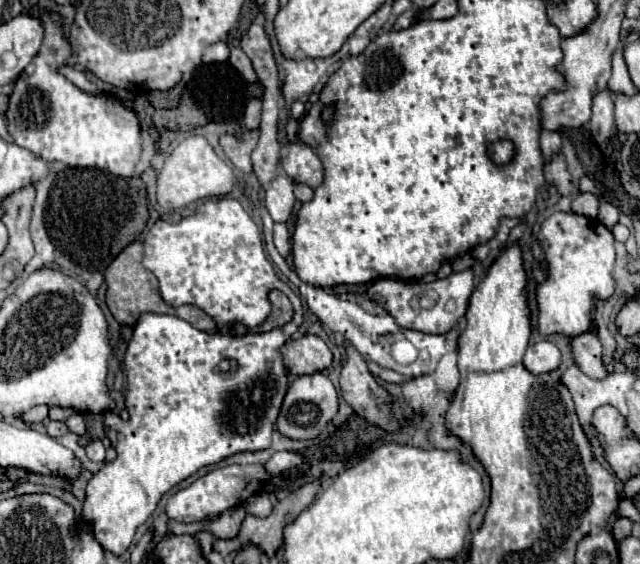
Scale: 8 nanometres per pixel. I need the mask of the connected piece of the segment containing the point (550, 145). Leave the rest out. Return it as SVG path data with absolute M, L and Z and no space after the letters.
M542 129L540 132L540 145L546 162L549 162L562 146L562 138L558 132Z

